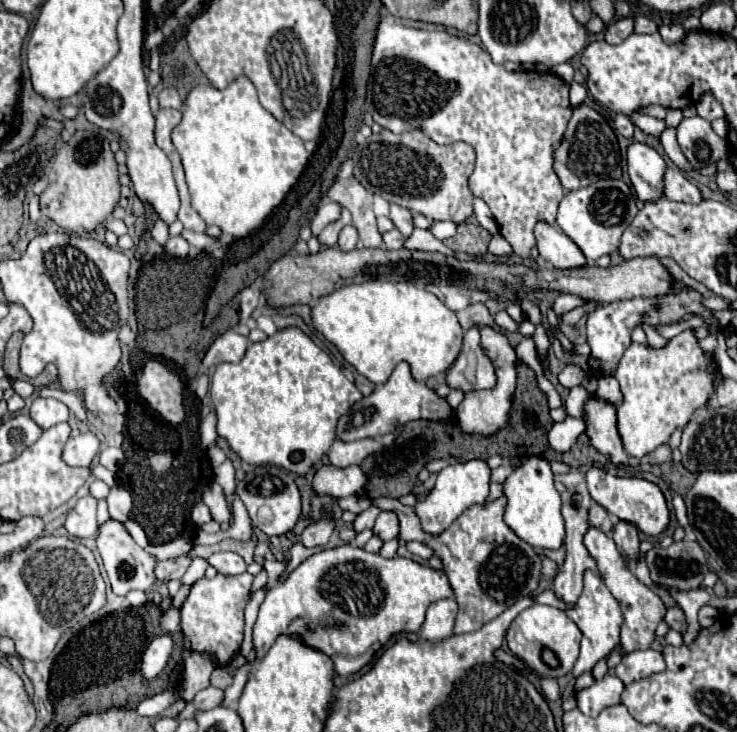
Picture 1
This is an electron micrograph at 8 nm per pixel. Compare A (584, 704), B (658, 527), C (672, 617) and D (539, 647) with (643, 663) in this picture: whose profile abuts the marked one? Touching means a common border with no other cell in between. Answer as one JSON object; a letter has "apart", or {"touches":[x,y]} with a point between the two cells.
{"A":{"touches":[620,679]},"B":"apart","C":"apart","D":"apart"}

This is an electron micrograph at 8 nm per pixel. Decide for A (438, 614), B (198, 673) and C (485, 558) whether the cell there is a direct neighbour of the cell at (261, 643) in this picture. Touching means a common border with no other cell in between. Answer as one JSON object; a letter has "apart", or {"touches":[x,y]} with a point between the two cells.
{"A":{"touches":[429,606]},"B":"apart","C":{"touches":[449,582]}}

